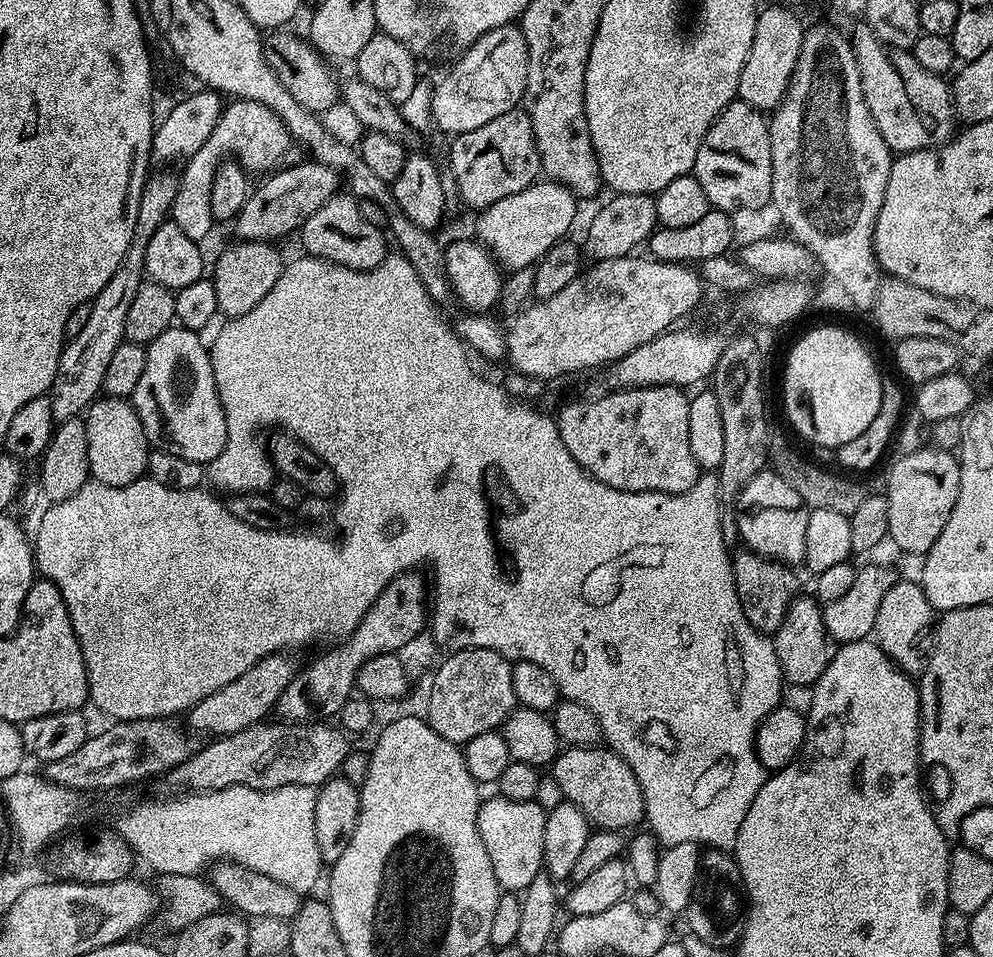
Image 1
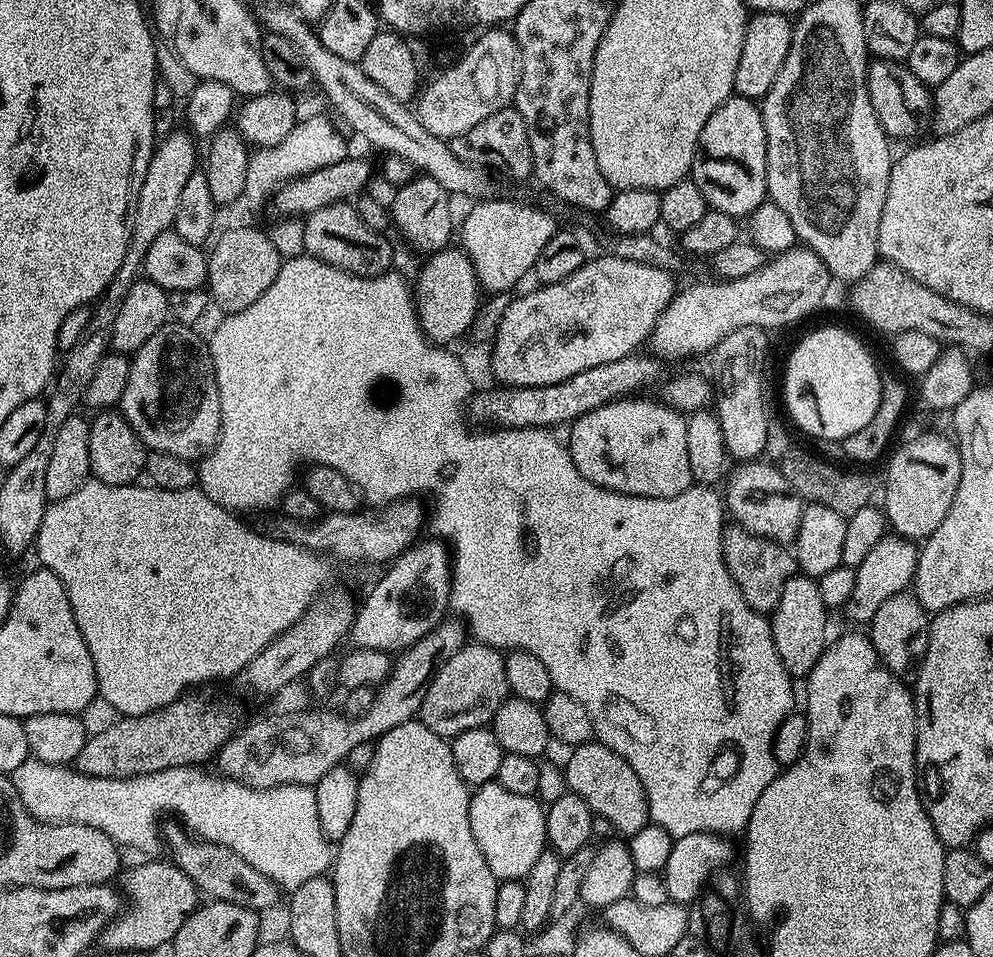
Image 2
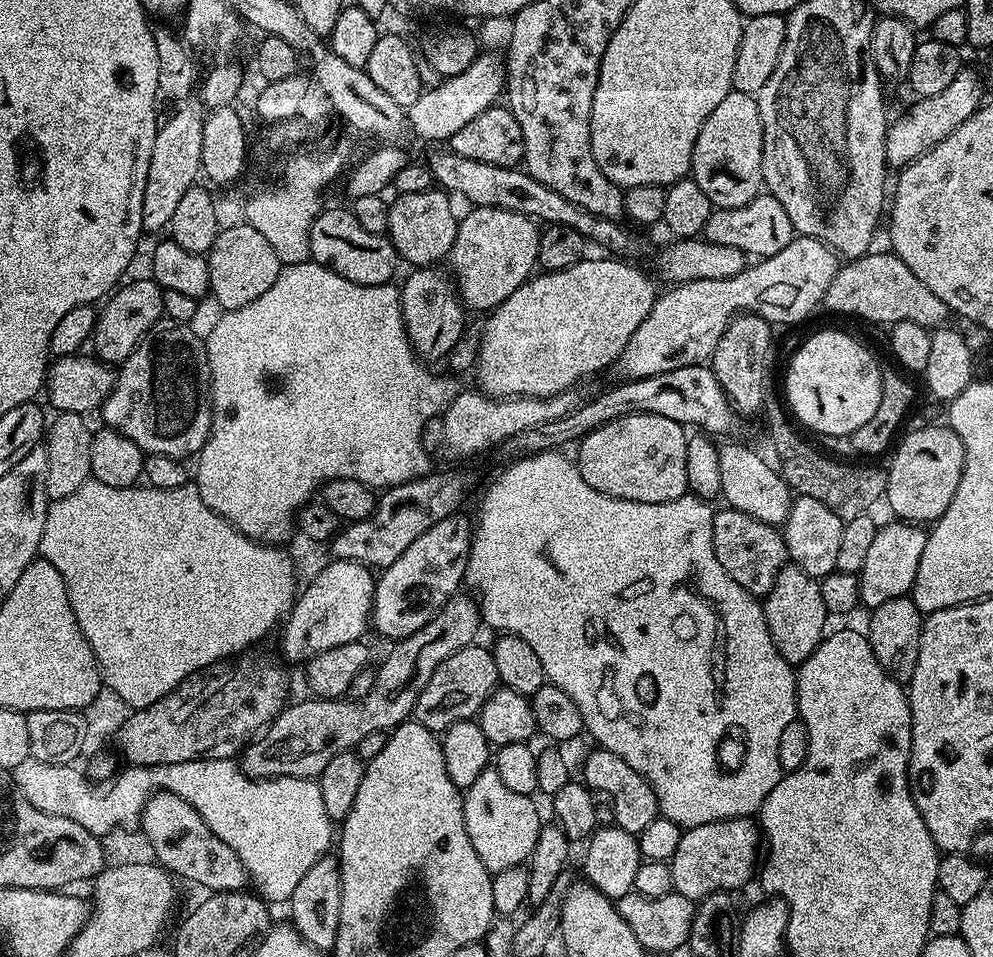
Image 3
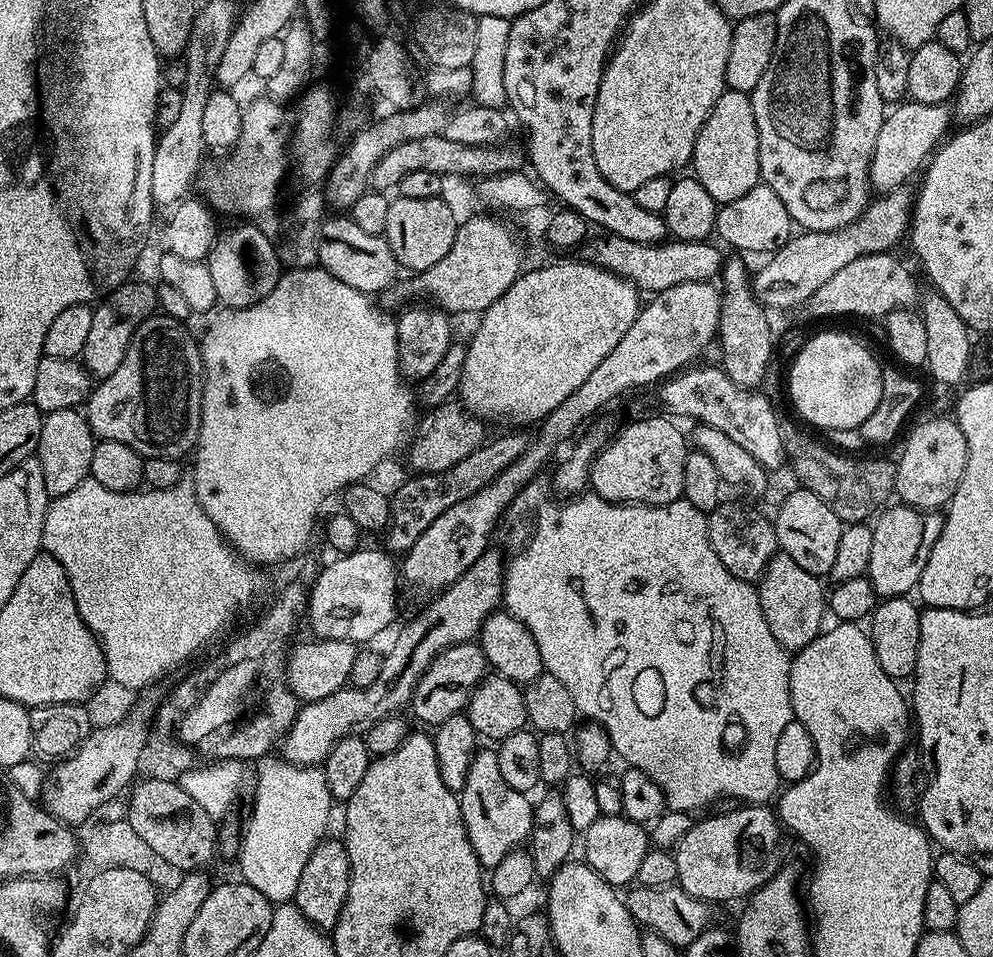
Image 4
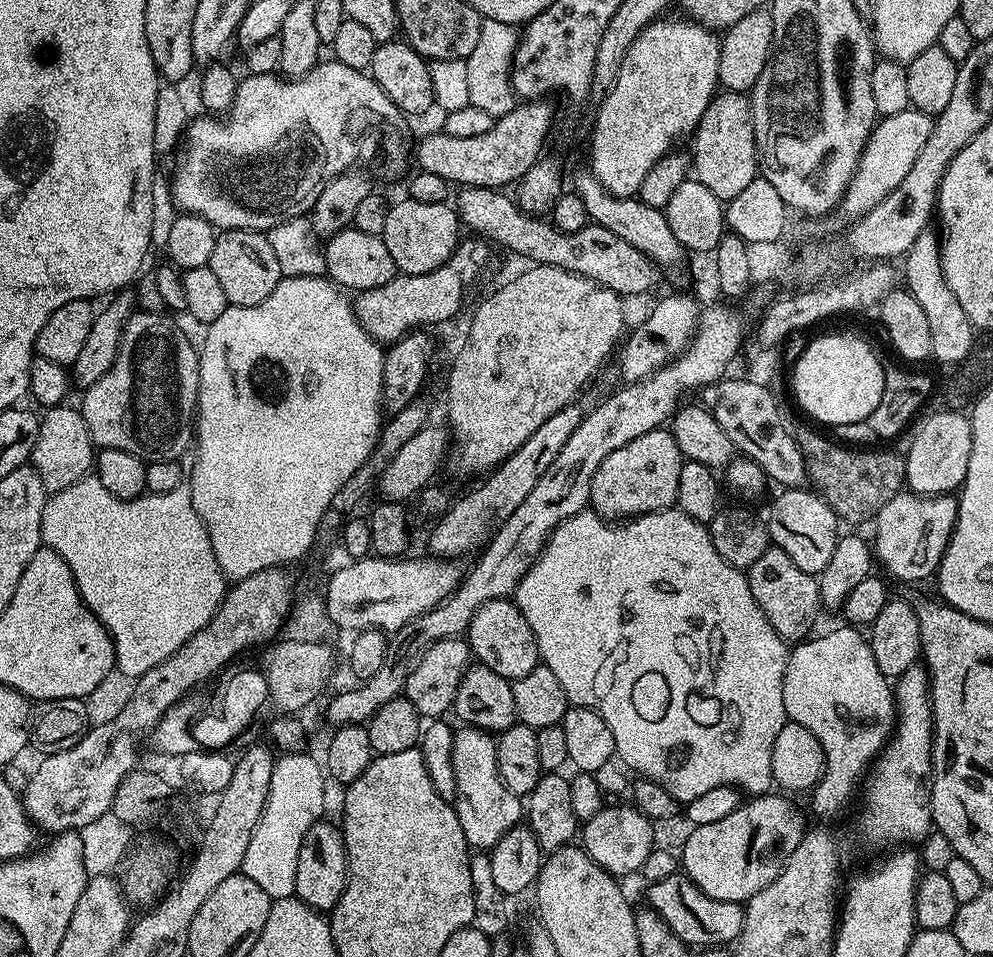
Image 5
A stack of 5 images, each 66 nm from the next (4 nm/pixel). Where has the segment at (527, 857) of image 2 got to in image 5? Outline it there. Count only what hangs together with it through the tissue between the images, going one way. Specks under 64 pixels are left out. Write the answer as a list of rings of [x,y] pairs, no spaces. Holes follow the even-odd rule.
[[[461,727],[454,735],[452,761],[456,775],[456,799],[454,807],[462,834],[472,850],[490,850],[511,828],[517,827],[522,820],[522,800],[515,796],[502,782],[498,774],[496,740],[493,733],[483,732],[480,728]]]

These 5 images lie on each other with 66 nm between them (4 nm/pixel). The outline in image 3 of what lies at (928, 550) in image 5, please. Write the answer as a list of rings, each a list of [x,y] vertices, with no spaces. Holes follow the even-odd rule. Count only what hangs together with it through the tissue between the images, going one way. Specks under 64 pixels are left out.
[[[907,522],[881,523],[874,534],[874,543],[862,562],[860,577],[860,603],[871,610],[882,606],[890,598],[907,596],[916,584],[918,562],[922,562],[922,550],[926,550],[928,532],[921,525]]]

